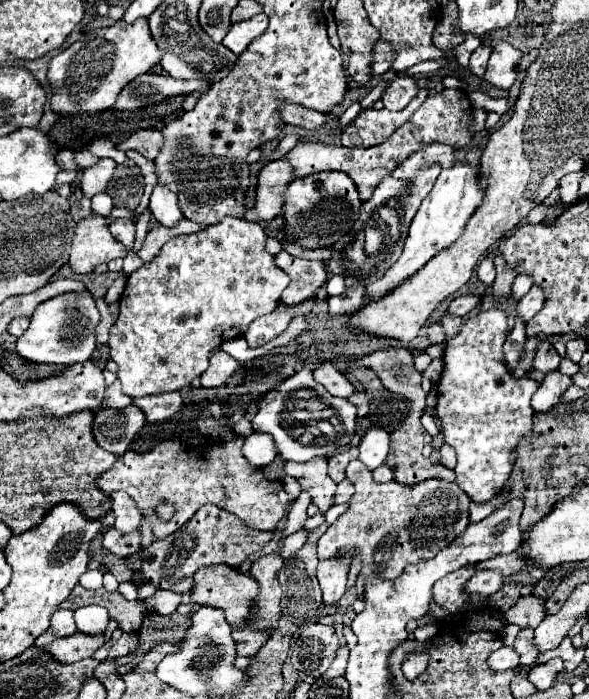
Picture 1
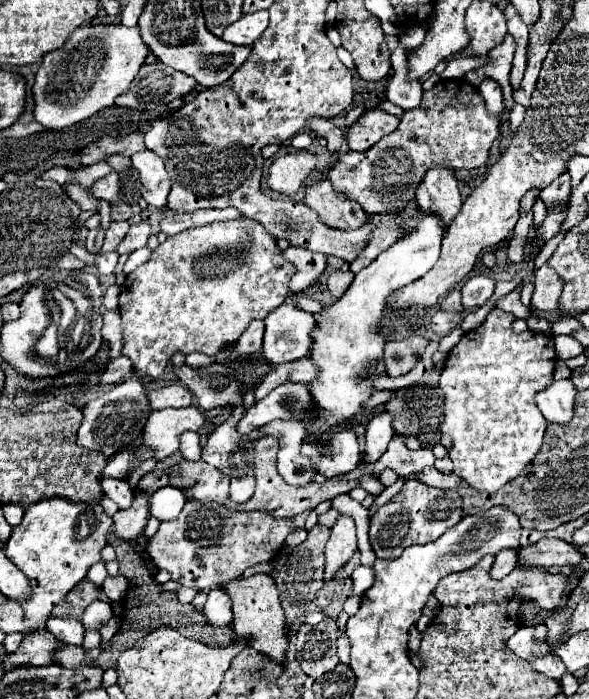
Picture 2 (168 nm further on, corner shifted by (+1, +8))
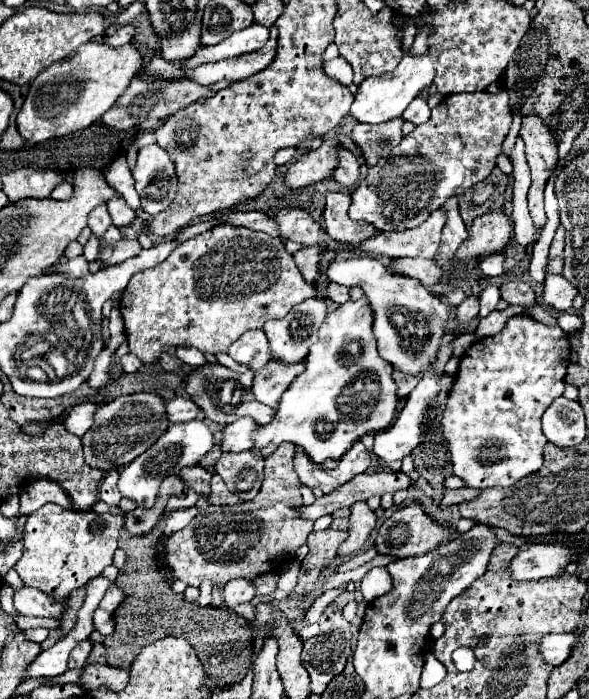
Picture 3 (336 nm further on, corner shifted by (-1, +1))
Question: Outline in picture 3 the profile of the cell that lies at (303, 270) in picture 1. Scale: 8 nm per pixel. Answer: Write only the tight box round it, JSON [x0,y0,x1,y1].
[294,246,320,284]

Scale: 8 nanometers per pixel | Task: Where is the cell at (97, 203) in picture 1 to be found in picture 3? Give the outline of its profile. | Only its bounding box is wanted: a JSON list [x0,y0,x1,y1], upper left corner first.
[83,236,99,262]

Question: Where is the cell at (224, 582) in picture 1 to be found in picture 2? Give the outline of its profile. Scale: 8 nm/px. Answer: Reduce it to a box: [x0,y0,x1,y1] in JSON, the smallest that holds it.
[224,575,288,665]

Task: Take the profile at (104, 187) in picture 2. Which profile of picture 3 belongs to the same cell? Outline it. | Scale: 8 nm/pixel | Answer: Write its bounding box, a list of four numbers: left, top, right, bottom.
[106,196,136,226]

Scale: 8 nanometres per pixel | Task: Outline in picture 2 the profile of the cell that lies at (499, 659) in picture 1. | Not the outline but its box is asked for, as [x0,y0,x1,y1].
[508,627,550,659]

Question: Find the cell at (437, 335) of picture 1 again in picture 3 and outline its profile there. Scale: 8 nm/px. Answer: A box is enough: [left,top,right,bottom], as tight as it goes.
[454,296,478,324]

